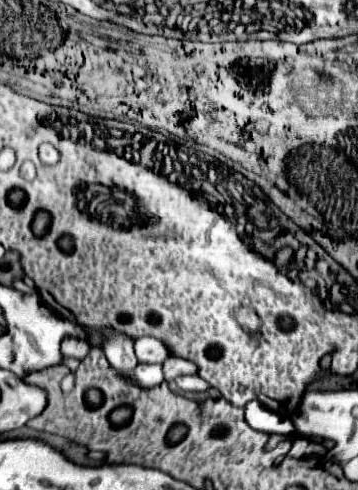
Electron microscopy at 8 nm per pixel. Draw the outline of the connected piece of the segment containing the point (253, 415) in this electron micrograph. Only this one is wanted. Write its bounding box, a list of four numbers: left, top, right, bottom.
[246,401,296,435]

